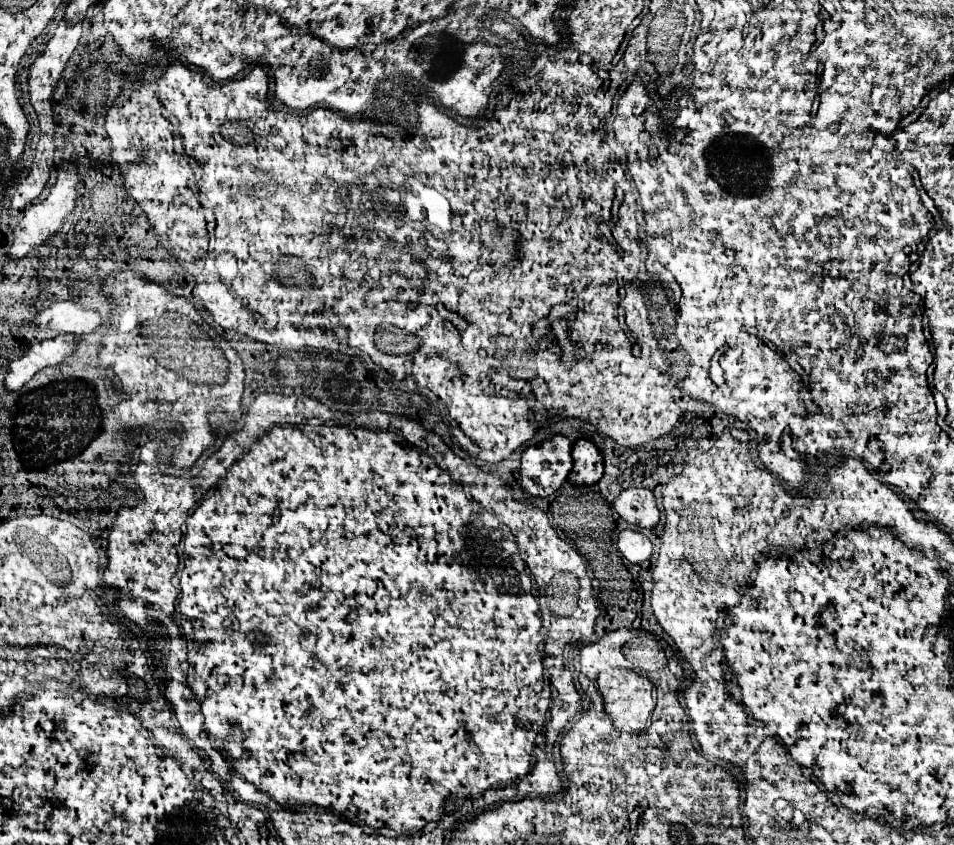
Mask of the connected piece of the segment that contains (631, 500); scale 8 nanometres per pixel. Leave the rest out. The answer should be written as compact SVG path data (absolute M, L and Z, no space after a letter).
M630 488L624 490L616 502L614 508L618 514L632 526L638 528L652 528L658 524L658 506L656 498L650 488Z

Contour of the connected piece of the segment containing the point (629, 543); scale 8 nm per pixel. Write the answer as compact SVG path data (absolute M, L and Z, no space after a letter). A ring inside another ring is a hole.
M622 530L618 536L618 551L626 562L640 564L652 556L652 542L638 530Z

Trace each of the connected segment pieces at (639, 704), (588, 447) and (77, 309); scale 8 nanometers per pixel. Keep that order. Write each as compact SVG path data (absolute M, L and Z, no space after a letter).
M636 670L598 672L596 686L604 698L604 710L614 720L614 726L618 730L634 730L634 732L646 730L646 720L650 718L650 712L654 710L654 700L652 700L652 684L644 674Z
M576 440L572 446L574 466L568 474L572 484L596 484L602 478L604 456L600 448L590 440Z
M62 300L62 302L54 302L42 314L38 314L34 324L42 328L58 330L60 334L62 332L90 334L102 324L102 318L94 308L82 306L72 300Z

